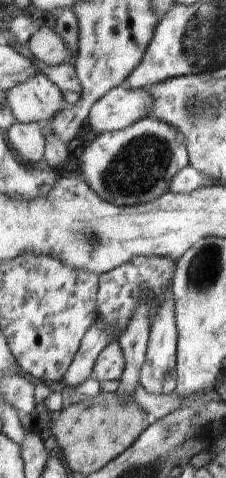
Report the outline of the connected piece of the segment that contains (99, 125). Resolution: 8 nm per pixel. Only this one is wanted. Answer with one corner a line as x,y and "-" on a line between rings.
116,87
94,105
87,127
98,135
127,129
150,116
152,99
148,89

